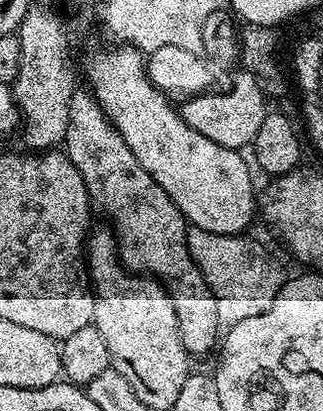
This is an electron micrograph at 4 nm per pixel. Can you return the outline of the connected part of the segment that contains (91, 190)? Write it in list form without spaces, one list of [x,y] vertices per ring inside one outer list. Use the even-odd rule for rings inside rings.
[[[76,93],[71,98],[69,125],[62,146],[67,159],[81,173],[92,204],[115,222],[113,234],[120,263],[126,270],[142,273],[166,286],[188,356],[207,355],[211,350],[212,354],[221,335],[217,301],[187,248],[188,221],[169,193],[141,169],[141,161],[133,157],[129,145],[125,145],[121,133],[107,120],[94,95]]]

